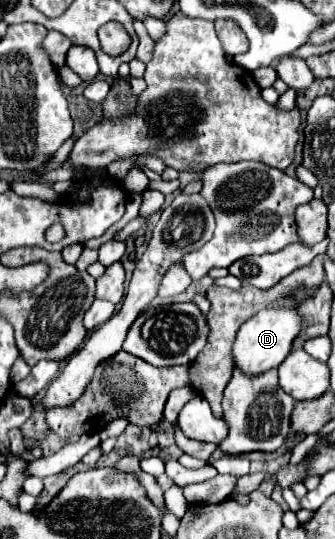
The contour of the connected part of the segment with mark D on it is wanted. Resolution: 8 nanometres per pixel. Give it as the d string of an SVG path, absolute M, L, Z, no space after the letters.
M267 308L259 314L255 314L251 320L247 320L235 338L233 344L233 364L239 368L245 376L259 376L271 368L277 368L289 354L291 342L301 330L301 316L297 310L289 308Z

